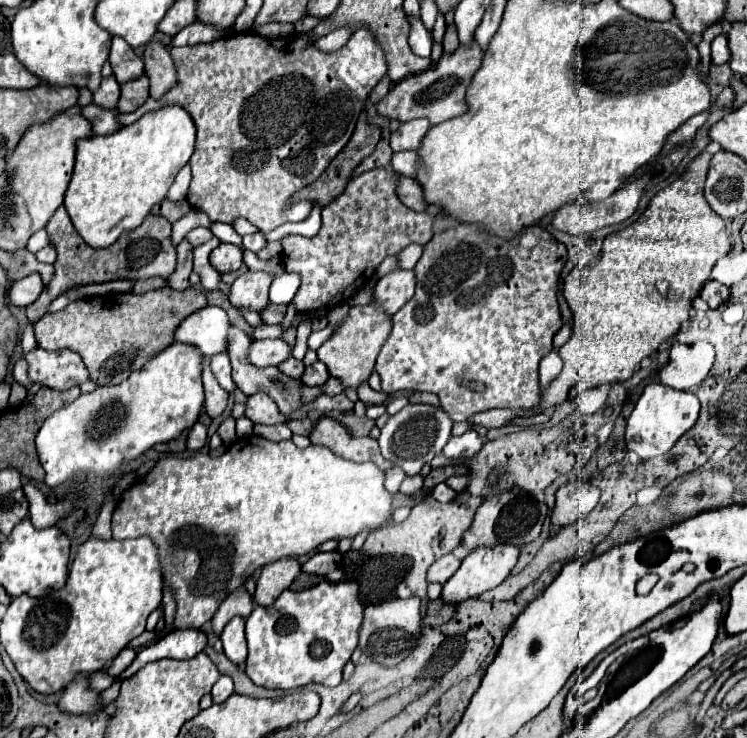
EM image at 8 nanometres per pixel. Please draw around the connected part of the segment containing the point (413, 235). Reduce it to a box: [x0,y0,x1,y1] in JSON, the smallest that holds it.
[280,168,434,316]

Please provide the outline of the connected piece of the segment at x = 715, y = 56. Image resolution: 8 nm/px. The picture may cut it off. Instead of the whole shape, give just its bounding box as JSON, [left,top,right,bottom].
[710,34,730,64]

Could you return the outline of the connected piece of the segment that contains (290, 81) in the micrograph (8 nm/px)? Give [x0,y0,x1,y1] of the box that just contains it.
[116,28,386,232]

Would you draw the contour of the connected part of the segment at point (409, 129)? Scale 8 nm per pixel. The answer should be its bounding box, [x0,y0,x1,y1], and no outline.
[390,120,430,152]

